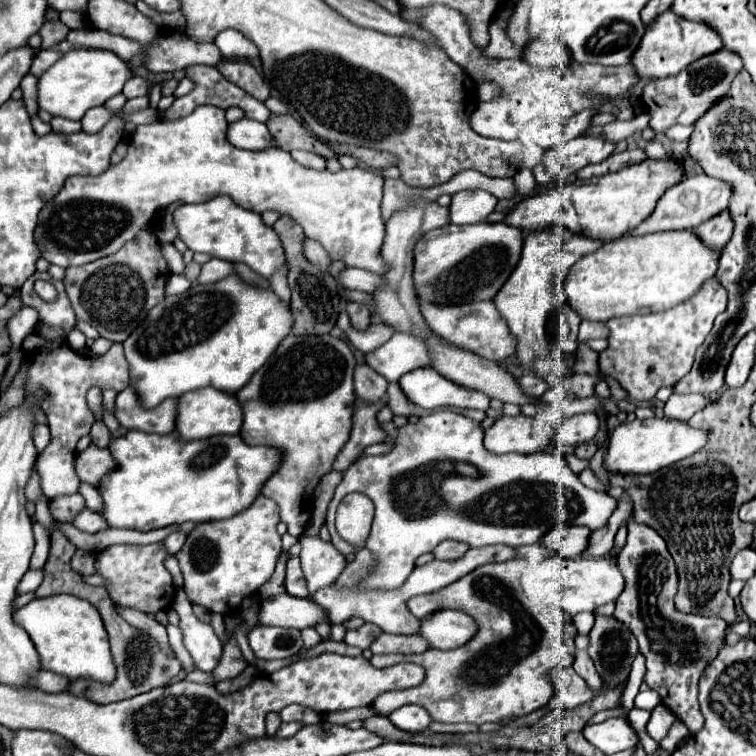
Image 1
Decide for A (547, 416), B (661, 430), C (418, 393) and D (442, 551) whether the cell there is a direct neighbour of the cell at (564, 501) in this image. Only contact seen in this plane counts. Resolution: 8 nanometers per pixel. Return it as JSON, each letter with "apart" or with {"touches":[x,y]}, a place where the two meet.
{"A":{"touches":[506,452]},"B":"apart","C":{"touches":[444,408]},"D":{"touches":[452,539]}}

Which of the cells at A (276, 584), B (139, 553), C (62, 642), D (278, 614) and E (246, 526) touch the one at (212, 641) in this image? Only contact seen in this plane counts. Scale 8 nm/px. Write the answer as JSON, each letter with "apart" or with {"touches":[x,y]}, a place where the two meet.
{"A":"apart","B":{"touches":[172,598]},"C":"apart","D":"apart","E":{"touches":[187,597]}}

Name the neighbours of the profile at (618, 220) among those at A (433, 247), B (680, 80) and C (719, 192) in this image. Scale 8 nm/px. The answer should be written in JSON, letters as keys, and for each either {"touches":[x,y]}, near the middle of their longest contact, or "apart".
{"A":{"touches":[514,226]},"B":"apart","C":{"touches":[656,204]}}

